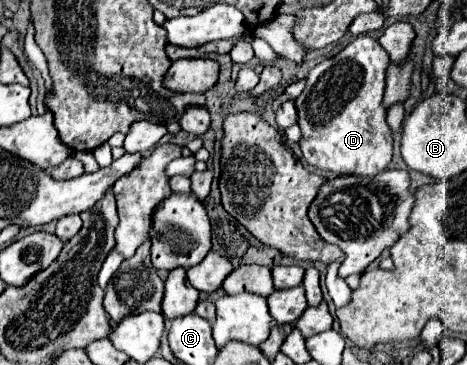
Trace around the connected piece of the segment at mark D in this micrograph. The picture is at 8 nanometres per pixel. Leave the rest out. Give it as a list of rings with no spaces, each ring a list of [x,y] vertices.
[[[358,36],[340,54],[322,60],[308,72],[306,86],[296,98],[296,110],[302,132],[300,148],[310,166],[348,176],[376,176],[388,168],[392,160],[392,130],[386,122],[386,108],[382,102],[386,88],[386,68],[388,52],[384,52],[380,42],[370,36]]]

